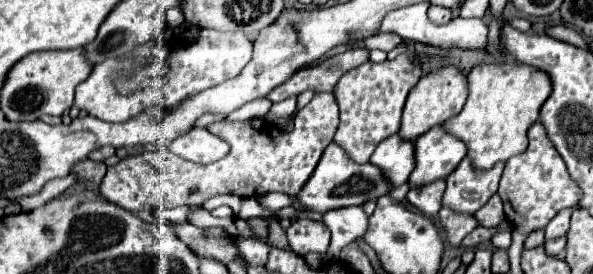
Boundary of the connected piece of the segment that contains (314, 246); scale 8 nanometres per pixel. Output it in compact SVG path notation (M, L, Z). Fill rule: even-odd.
M296 219L288 228L288 242L290 248L300 256L306 256L310 252L326 254L330 244L330 230L322 222Z

